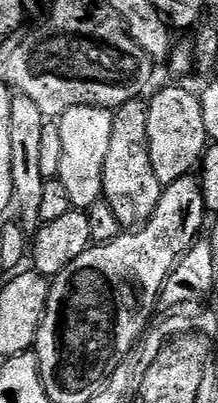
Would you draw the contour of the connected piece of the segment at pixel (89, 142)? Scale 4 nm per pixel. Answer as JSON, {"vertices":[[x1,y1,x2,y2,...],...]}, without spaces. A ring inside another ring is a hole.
{"vertices":[[72,106,57,121,64,147,56,178,64,182,64,190,68,190,71,209,85,210,103,199,104,158,108,158,108,142,112,142,113,121,113,111,100,106]]}

